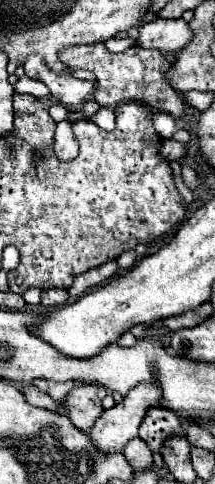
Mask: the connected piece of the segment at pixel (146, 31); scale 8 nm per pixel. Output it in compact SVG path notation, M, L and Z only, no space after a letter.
M157 18L155 22L149 22L139 30L137 46L157 48L161 52L179 52L191 40L193 40L191 28L183 18L177 18L177 20Z

